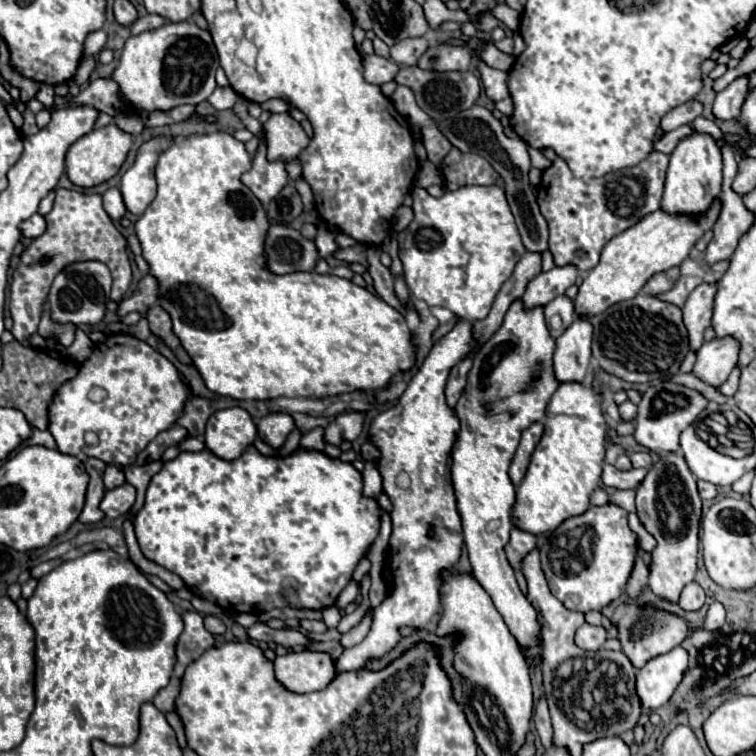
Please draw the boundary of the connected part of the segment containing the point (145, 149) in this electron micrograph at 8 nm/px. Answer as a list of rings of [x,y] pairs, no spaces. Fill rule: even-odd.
[[[153,136],[151,140],[139,146],[133,166],[123,174],[119,184],[119,190],[123,194],[123,200],[129,212],[137,216],[143,214],[145,208],[155,198],[157,184],[155,184],[153,170],[155,170],[157,158],[161,156],[161,152],[169,148],[171,142],[173,142],[171,136]]]

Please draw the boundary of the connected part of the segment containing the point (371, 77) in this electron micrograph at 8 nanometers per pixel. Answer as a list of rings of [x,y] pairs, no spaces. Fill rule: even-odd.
[[[371,54],[371,56],[365,56],[363,58],[363,66],[365,66],[365,80],[371,82],[371,84],[385,84],[389,80],[395,78],[397,74],[397,64],[393,60],[387,60],[387,58],[381,58],[377,54]]]

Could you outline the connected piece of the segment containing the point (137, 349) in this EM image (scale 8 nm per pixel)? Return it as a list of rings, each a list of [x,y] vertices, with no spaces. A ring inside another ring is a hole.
[[[111,334],[93,348],[91,356],[79,366],[77,376],[57,388],[49,404],[49,432],[63,454],[83,452],[105,464],[125,468],[135,462],[137,454],[159,432],[169,430],[177,422],[189,394],[191,390],[181,382],[179,370],[163,354],[129,334]],[[95,386],[105,388],[109,396],[101,402],[91,402],[89,392]],[[87,430],[99,436],[99,444],[93,448],[83,440]]]

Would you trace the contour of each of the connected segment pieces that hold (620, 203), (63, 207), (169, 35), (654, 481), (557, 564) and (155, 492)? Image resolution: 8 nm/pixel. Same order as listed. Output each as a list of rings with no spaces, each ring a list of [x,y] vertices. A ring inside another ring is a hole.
[[[661,152],[649,154],[643,162],[639,162],[633,168],[625,168],[619,172],[611,172],[601,178],[591,178],[591,180],[581,180],[575,178],[565,160],[555,158],[553,164],[543,172],[543,180],[537,186],[539,190],[539,208],[541,214],[545,216],[549,224],[549,250],[553,252],[555,264],[565,266],[565,264],[575,264],[579,270],[591,270],[597,266],[599,256],[603,246],[623,230],[631,228],[637,224],[645,214],[657,210],[661,206],[661,194],[663,194],[663,184],[665,184],[665,172],[667,172],[669,156]]]
[[[59,188],[53,210],[45,216],[45,220],[47,220],[47,230],[41,236],[33,238],[31,244],[21,252],[19,264],[13,270],[13,282],[9,292],[11,298],[9,312],[13,318],[11,332],[15,340],[19,340],[25,346],[29,346],[27,336],[37,332],[41,320],[41,308],[45,306],[45,298],[53,278],[69,264],[85,260],[99,260],[107,264],[113,274],[113,294],[111,294],[113,302],[121,302],[123,294],[131,286],[131,262],[127,256],[125,238],[113,226],[111,218],[103,210],[99,194],[83,194],[77,190]]]
[[[191,20],[165,22],[161,28],[129,36],[113,80],[119,84],[123,100],[135,110],[169,110],[179,104],[203,102],[217,88],[217,50],[211,34]]]
[[[665,452],[649,468],[645,480],[635,488],[637,516],[645,530],[657,540],[657,546],[649,552],[649,588],[671,602],[679,600],[685,584],[695,578],[697,572],[697,532],[701,522],[701,496],[697,492],[697,478],[689,472],[681,452]]]
[[[593,506],[579,516],[567,518],[541,544],[541,568],[551,592],[575,612],[601,610],[615,600],[629,578],[635,562],[637,536],[627,526],[627,512],[619,506]]]
[[[253,444],[235,460],[223,460],[209,452],[207,448],[201,452],[181,452],[175,460],[169,460],[163,464],[163,468],[151,478],[147,486],[147,498],[143,508],[137,514],[137,526],[135,534],[141,546],[141,552],[145,558],[153,560],[155,564],[175,572],[181,576],[187,588],[193,590],[193,594],[201,596],[203,600],[209,600],[225,610],[235,612],[249,612],[249,614],[261,614],[273,608],[307,608],[307,610],[323,610],[329,606],[335,606],[337,596],[347,586],[347,582],[353,576],[355,566],[359,560],[367,554],[369,546],[379,534],[379,520],[381,520],[381,506],[375,498],[363,496],[363,478],[361,472],[353,468],[353,464],[343,462],[339,458],[329,458],[325,452],[317,450],[303,450],[297,448],[289,456],[263,456]]]

